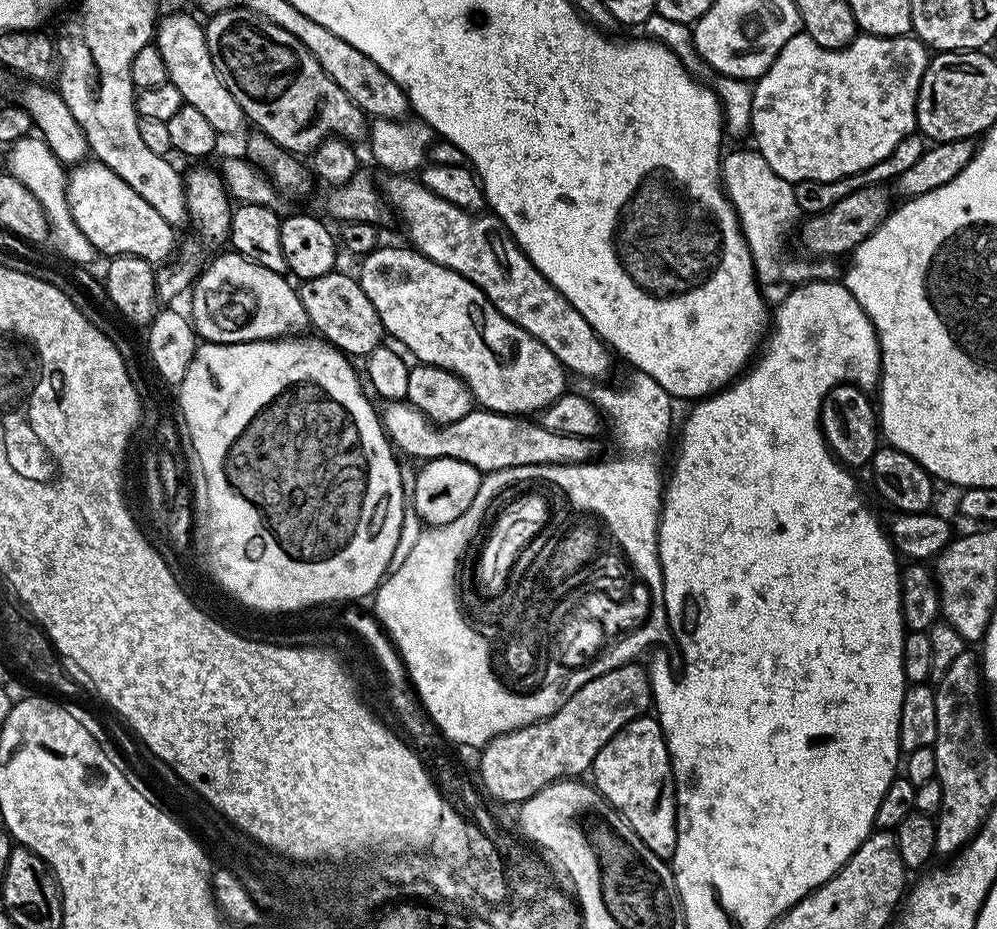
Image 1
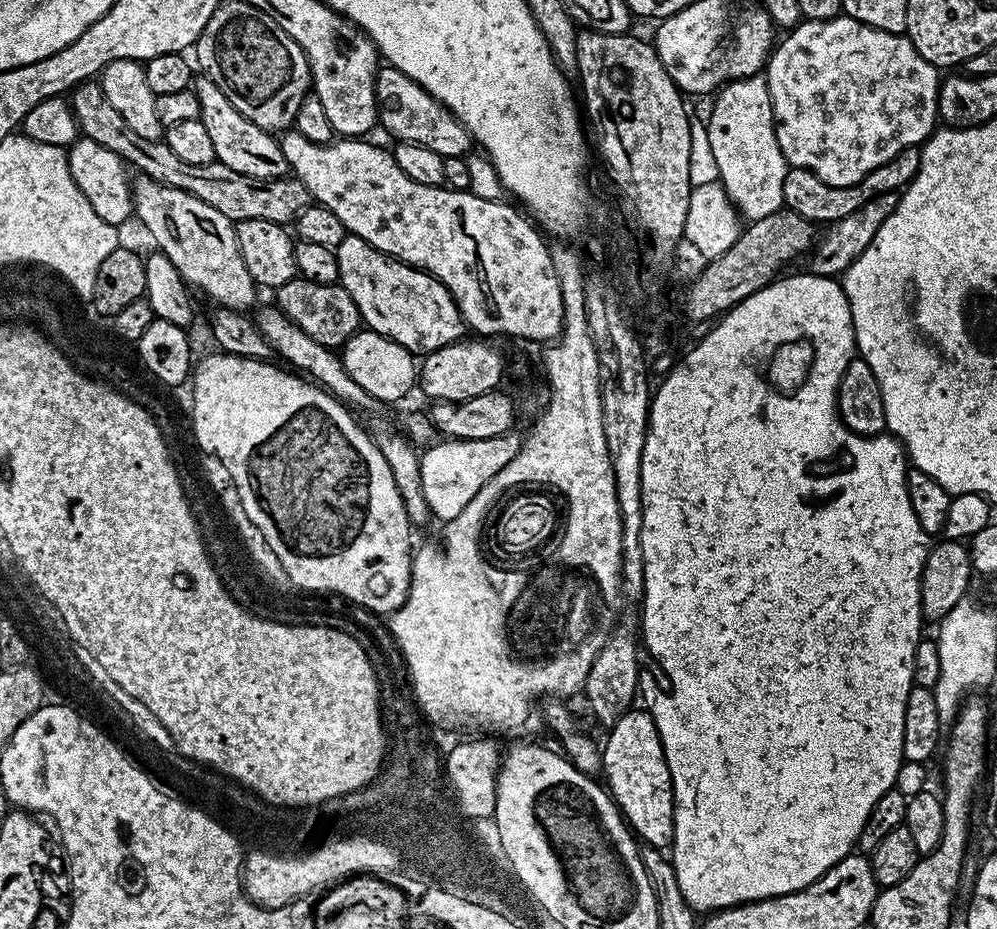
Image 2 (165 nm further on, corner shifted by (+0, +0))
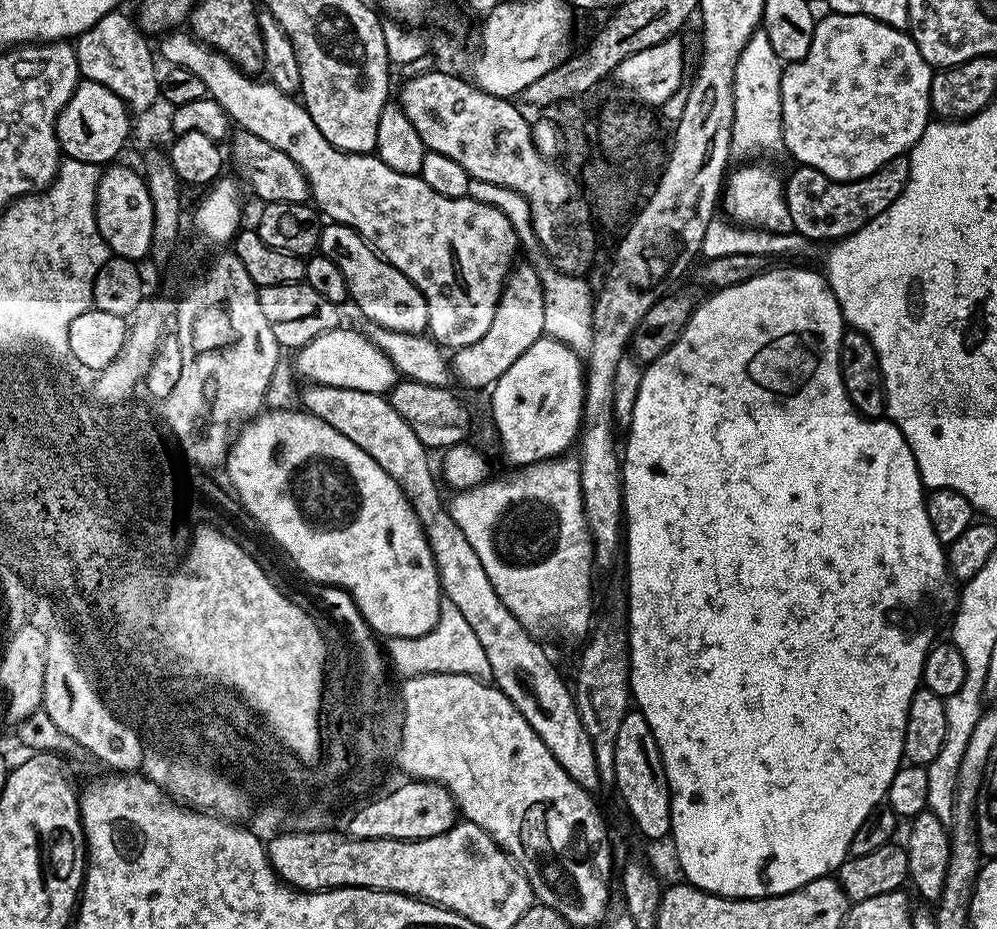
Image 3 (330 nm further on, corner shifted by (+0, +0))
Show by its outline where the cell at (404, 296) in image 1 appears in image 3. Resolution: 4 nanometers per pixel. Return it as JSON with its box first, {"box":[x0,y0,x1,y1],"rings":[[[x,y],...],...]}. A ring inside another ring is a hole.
{"box":[319,222,428,334],"rings":[[[328,222],[321,227],[319,255],[328,256],[342,270],[351,303],[360,307],[368,322],[395,332],[420,334],[428,327],[426,298],[414,282],[402,270],[390,266],[390,262],[370,247],[350,226]]]}

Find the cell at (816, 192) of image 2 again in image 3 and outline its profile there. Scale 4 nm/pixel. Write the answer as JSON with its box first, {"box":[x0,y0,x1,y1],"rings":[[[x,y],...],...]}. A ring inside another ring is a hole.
{"box":[784,155,910,242],"rings":[[[907,155],[894,157],[874,174],[861,180],[832,180],[826,174],[813,168],[796,166],[793,169],[793,172],[784,180],[784,201],[792,219],[792,228],[800,231],[808,240],[828,240],[827,242],[842,240],[845,236],[853,236],[874,218],[878,218],[878,214],[882,214],[882,210],[889,208],[894,202],[894,198],[898,198],[898,194],[902,194],[902,190],[908,185],[908,175],[910,174]]]}

